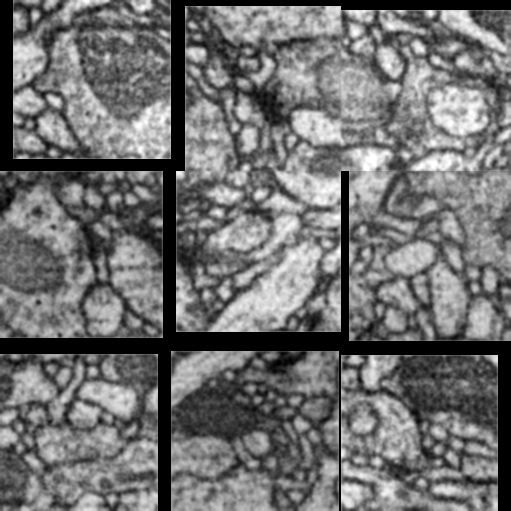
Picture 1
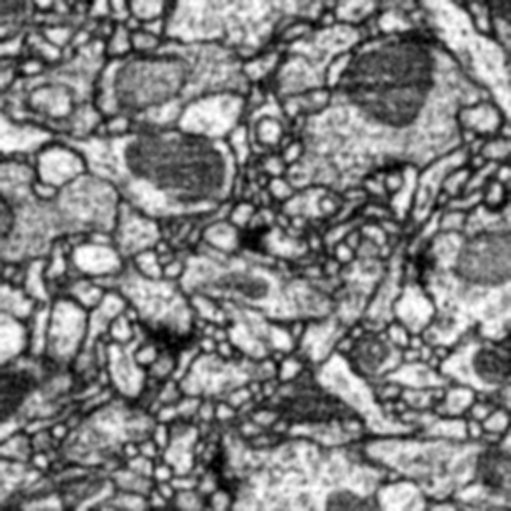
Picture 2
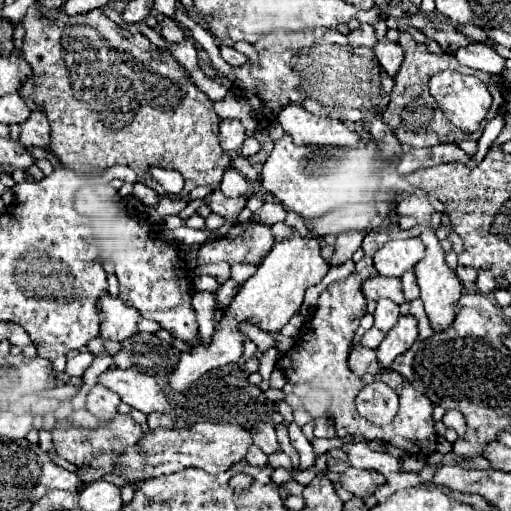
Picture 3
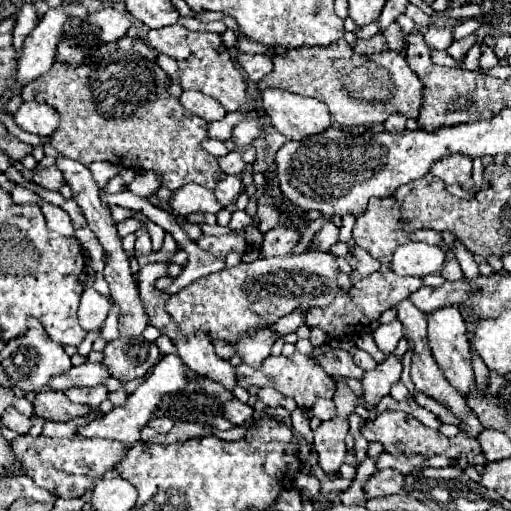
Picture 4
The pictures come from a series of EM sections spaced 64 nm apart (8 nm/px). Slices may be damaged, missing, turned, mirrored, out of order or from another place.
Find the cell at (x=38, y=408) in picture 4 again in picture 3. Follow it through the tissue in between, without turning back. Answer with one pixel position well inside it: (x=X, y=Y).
(x=44, y=406)

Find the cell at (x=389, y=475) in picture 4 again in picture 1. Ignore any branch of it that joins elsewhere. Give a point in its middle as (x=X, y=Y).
(x=351, y=495)

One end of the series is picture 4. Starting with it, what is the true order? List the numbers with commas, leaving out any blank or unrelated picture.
4, 2, 1, 3

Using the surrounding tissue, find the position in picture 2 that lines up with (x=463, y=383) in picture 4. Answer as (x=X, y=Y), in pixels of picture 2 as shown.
(x=47, y=383)

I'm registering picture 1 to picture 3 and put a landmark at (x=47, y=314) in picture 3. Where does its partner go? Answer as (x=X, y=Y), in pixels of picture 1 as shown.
(x=39, y=311)

